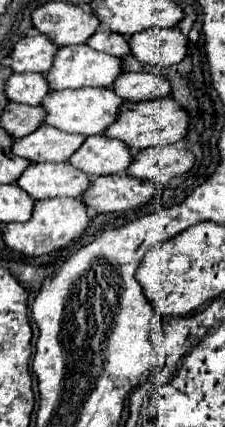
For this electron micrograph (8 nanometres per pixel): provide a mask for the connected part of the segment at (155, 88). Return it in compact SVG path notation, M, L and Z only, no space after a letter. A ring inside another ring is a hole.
M123 72L115 80L111 90L123 100L141 102L141 100L155 100L155 98L169 96L171 84L167 78L149 72Z

